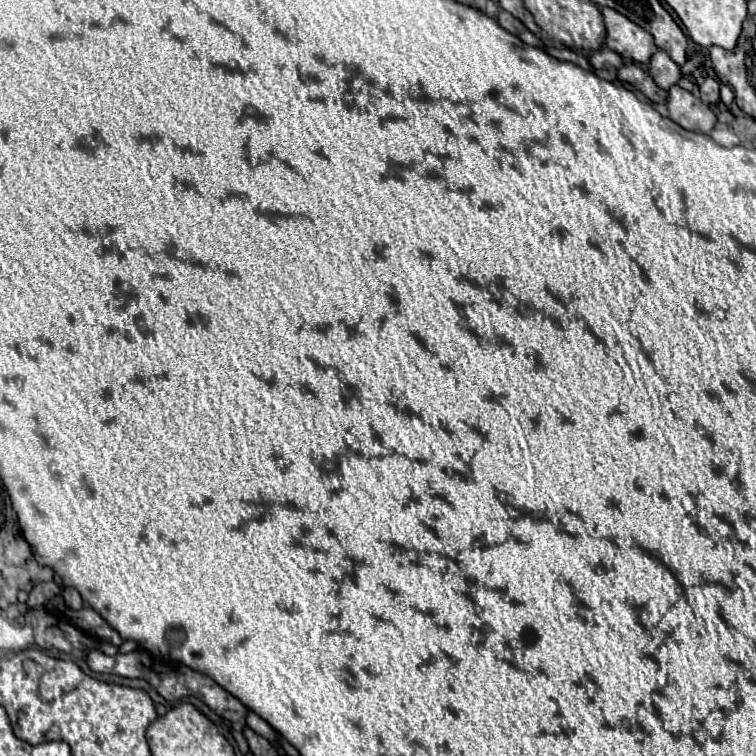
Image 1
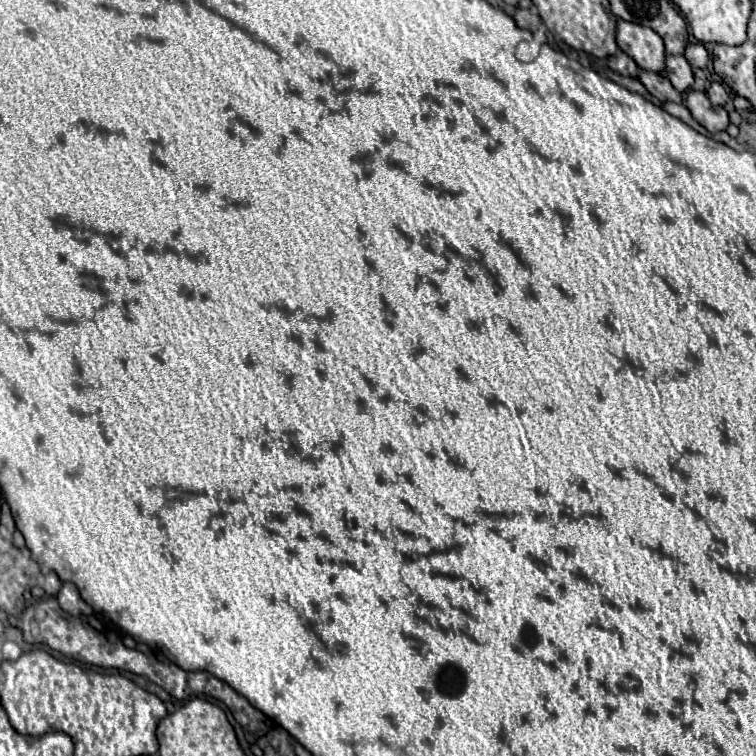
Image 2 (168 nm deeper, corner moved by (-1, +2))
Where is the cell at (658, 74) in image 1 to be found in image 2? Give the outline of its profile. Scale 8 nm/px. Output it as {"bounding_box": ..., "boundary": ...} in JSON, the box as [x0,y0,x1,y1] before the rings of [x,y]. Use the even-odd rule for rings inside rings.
{"bounding_box":[664,55,694,93],"boundary":[[[668,55],[664,73],[680,93],[688,91],[694,85],[694,73],[690,63],[686,63],[684,55]]]}

